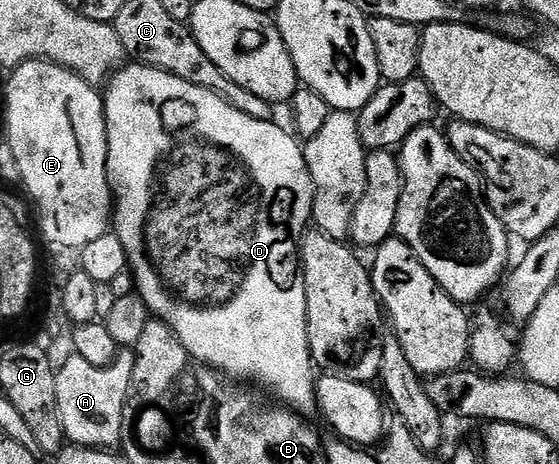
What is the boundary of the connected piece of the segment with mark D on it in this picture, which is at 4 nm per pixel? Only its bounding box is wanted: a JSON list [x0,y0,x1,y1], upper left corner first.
[102,62,318,418]

